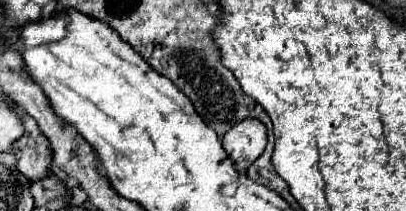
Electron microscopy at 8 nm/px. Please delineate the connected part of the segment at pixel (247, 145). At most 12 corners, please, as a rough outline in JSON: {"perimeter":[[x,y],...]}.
{"perimeter":[[246,118],[222,138],[244,172],[266,148],[266,126]]}

